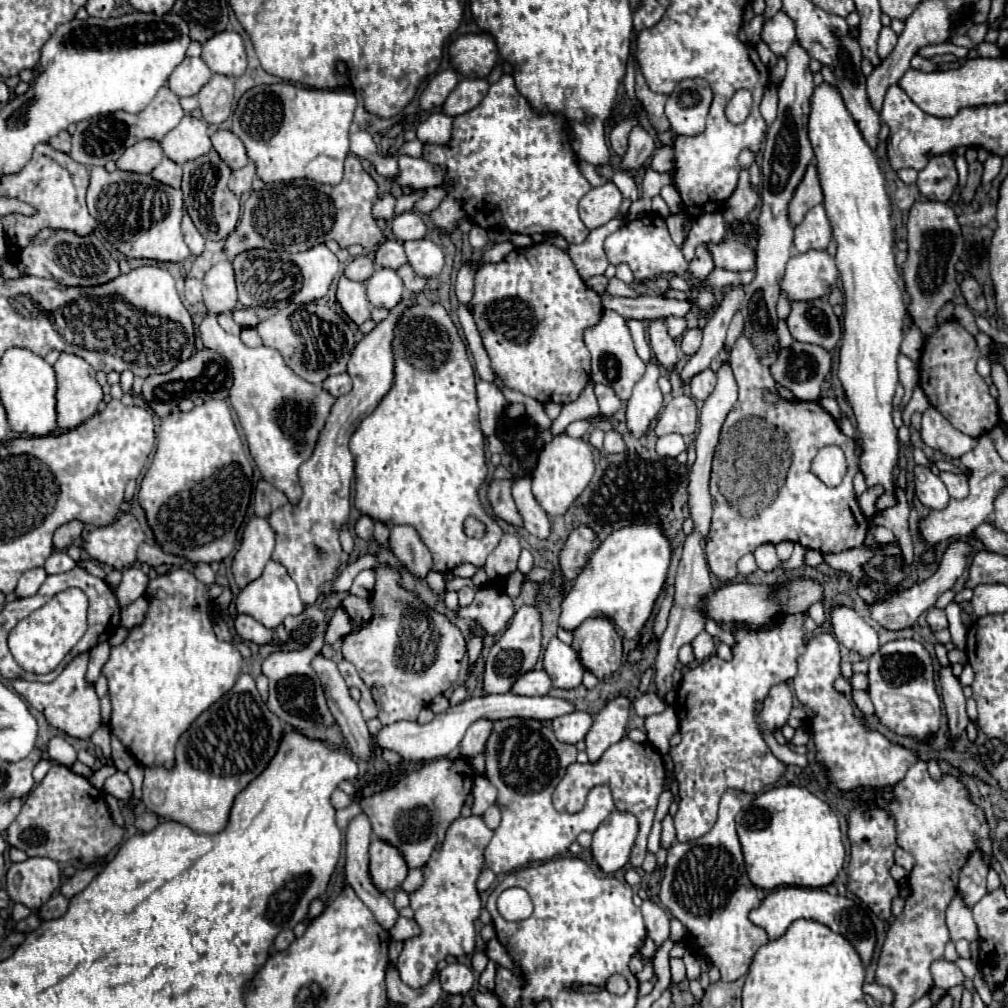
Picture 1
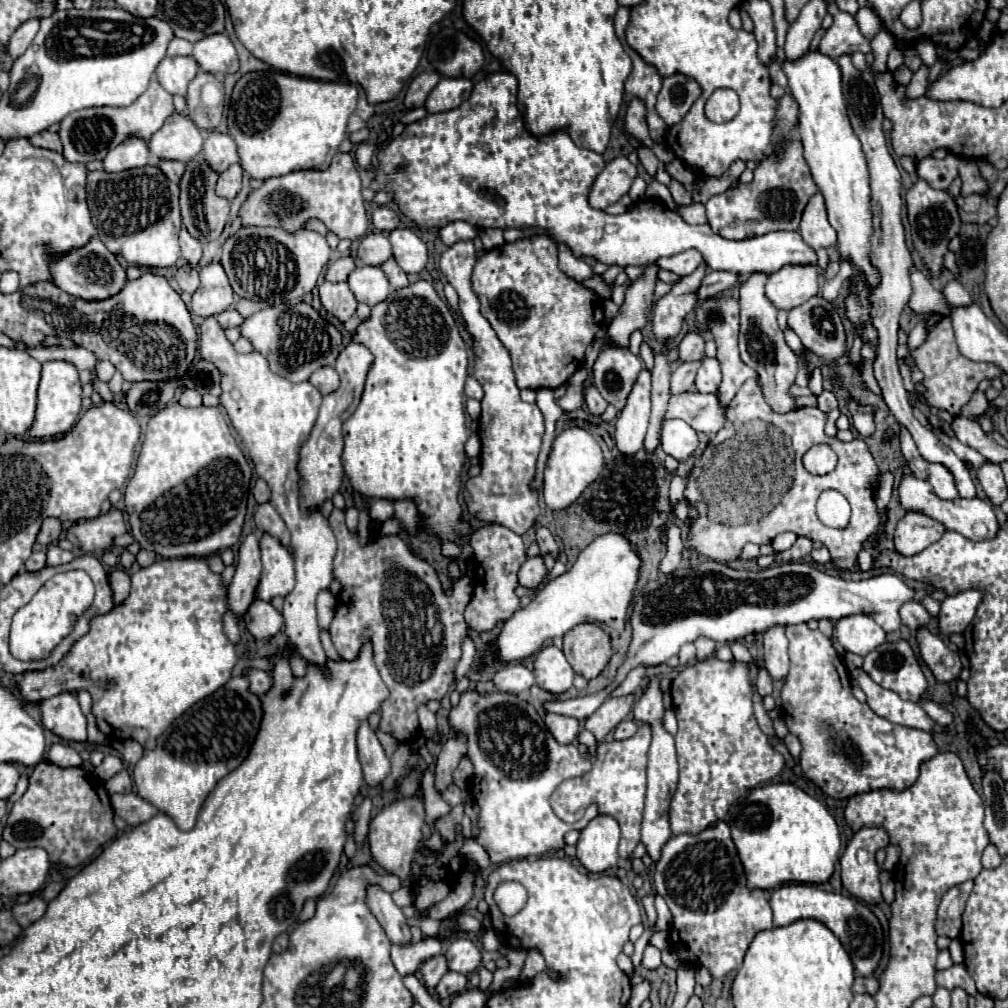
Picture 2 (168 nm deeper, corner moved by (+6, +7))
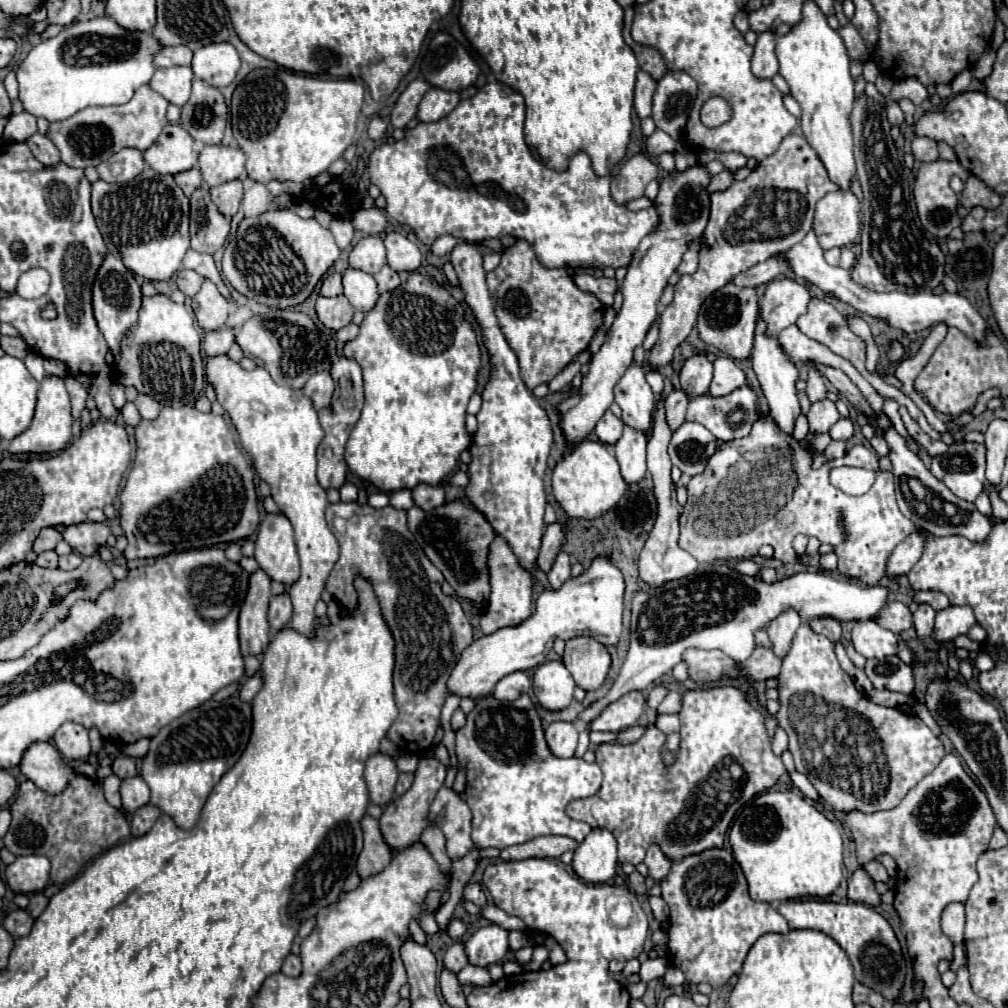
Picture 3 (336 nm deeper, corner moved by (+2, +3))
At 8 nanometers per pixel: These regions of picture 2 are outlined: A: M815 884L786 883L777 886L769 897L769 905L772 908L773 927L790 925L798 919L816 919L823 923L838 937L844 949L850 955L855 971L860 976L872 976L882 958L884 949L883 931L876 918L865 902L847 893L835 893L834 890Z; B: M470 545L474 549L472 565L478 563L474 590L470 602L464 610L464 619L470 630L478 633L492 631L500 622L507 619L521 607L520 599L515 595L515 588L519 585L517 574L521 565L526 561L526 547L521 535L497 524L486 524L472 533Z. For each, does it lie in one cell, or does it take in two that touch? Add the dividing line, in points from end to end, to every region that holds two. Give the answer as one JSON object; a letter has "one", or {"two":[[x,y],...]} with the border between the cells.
{"A":"one","B":"one"}

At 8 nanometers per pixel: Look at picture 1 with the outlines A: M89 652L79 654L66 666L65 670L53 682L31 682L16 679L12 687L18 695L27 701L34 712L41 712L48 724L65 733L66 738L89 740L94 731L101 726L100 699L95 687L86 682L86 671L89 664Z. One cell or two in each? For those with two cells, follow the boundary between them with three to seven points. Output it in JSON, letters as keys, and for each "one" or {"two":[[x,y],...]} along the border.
{"A":"one"}

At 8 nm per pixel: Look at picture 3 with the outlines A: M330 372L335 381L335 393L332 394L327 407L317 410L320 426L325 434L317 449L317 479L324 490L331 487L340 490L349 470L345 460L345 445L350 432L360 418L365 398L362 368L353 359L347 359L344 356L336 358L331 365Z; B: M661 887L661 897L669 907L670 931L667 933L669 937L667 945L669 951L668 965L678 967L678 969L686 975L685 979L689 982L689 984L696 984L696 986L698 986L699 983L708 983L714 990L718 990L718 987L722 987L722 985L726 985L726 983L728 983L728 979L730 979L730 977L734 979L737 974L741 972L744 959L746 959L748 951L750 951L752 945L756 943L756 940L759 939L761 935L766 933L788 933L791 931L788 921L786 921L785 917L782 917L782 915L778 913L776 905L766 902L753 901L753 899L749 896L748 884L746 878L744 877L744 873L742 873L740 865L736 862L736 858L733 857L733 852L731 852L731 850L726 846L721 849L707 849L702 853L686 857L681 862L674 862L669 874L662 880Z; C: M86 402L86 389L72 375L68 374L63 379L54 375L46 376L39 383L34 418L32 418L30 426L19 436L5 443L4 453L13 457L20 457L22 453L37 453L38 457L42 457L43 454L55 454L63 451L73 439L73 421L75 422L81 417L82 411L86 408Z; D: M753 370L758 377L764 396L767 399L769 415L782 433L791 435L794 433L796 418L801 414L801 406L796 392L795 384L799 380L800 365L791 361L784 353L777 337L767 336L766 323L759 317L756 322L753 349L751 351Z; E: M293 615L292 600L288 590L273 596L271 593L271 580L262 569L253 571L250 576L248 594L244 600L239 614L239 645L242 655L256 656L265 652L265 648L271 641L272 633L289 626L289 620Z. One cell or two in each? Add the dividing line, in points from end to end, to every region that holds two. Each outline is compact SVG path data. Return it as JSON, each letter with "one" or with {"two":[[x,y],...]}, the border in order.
{"A":"one","B":"one","C":{"two":[[63,379],[70,401],[70,413],[73,420]]},"D":"one","E":{"two":[[272,595],[266,616],[272,632]]}}

